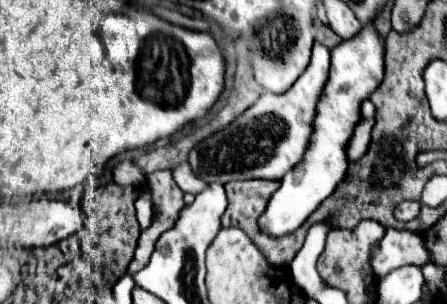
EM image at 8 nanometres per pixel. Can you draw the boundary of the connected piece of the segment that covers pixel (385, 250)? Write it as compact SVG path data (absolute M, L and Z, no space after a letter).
M387 228L381 244L371 256L371 266L377 278L383 278L391 270L401 268L405 264L421 268L427 262L431 262L431 256L429 252L425 252L425 238L409 230L393 228Z

